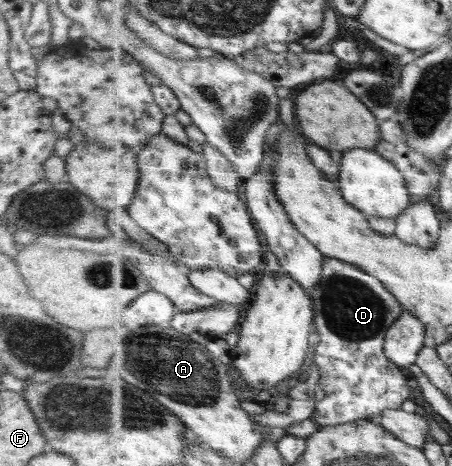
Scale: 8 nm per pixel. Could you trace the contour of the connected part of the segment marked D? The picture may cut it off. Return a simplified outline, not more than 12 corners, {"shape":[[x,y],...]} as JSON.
{"shape":[[327,257],[310,290],[321,341],[312,418],[377,420],[410,400],[385,352],[405,308],[380,278]]}

